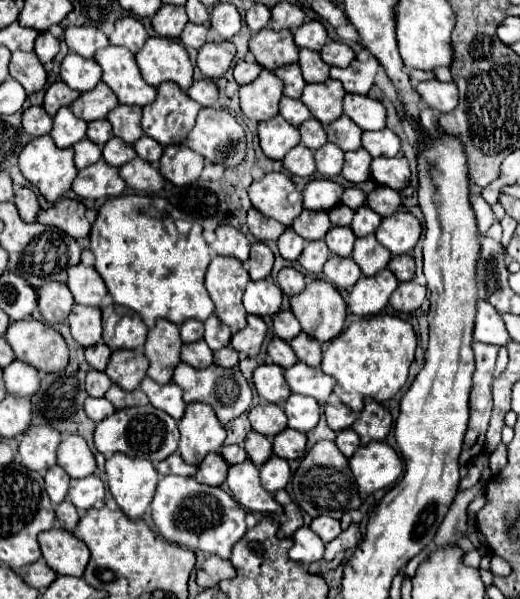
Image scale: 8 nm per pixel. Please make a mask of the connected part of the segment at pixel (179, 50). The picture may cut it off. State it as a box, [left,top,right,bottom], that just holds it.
[136,37,194,91]

